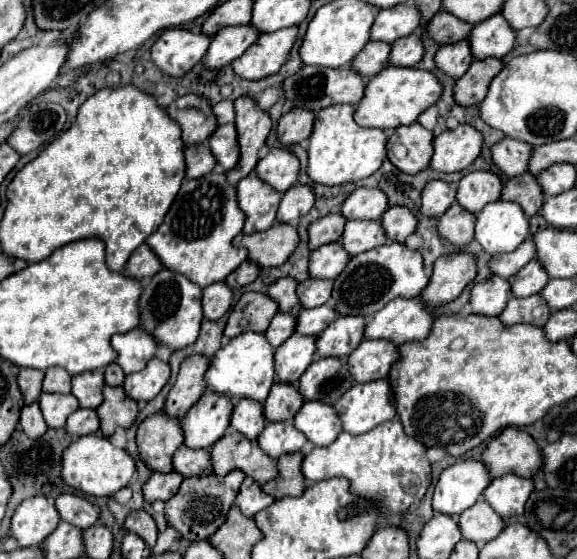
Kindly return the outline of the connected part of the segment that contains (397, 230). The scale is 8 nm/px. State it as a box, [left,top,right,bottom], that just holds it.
[382,206,418,244]

